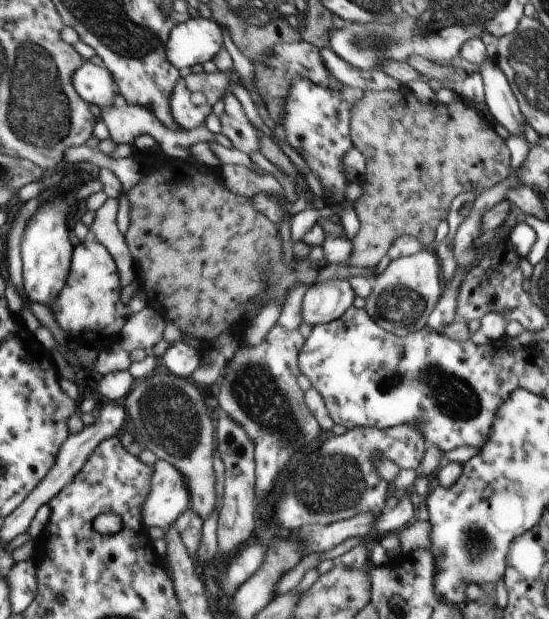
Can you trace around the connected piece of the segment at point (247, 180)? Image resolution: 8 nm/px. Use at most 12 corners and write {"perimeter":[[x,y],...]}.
{"perimeter":[[244,164],[221,166],[225,185],[238,196],[279,194],[271,174]]}

